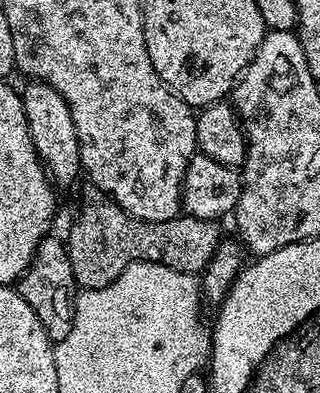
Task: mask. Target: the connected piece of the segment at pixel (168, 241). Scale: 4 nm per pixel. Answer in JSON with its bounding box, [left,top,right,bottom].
[66,184,222,290]

